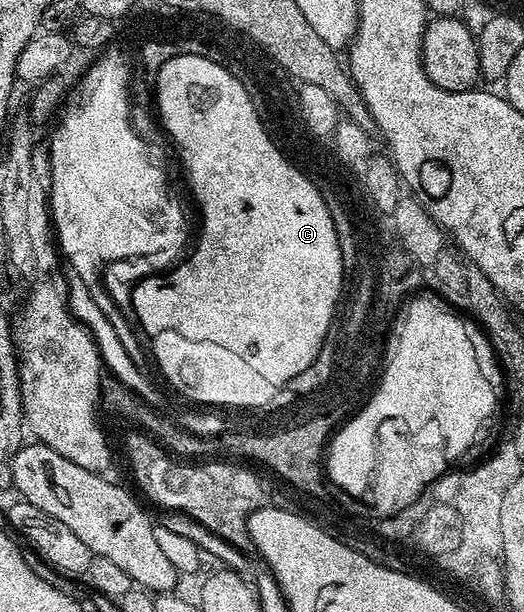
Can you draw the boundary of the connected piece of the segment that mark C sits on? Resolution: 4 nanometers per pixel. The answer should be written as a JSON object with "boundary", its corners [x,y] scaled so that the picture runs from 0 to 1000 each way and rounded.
{"boundary":[[[340,85],[321,93],[317,103],[302,114],[300,185],[315,217],[332,224],[340,245],[347,250],[347,265],[363,283],[363,304],[370,309],[370,324],[385,342],[385,377],[378,382],[378,397],[363,415],[363,423],[342,426],[330,438],[292,453],[273,456],[250,480],[254,518],[263,520],[261,531],[279,538],[279,546],[292,549],[300,539],[328,536],[372,546],[376,552],[420,556],[433,569],[450,569],[450,577],[469,583],[498,611],[529,623],[553,624],[569,609],[597,593],[630,539],[632,526],[647,498],[645,479],[656,474],[651,405],[645,397],[643,376],[637,371],[639,351],[618,322],[616,312],[515,225],[515,212],[502,204],[485,180],[479,149],[468,147],[454,123],[439,119],[418,101],[374,90],[368,85]]]}

